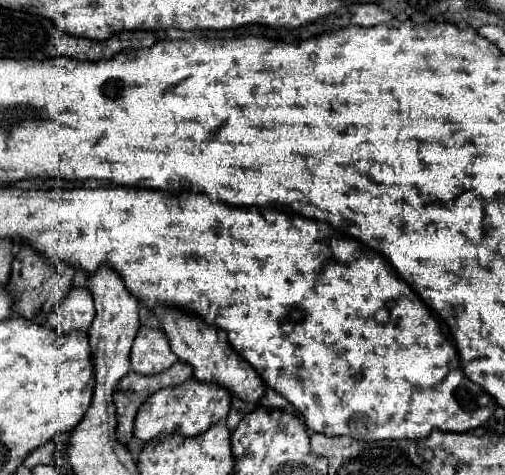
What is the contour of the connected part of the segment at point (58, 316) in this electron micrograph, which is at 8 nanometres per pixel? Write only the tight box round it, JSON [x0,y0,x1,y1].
[47,288,95,332]

